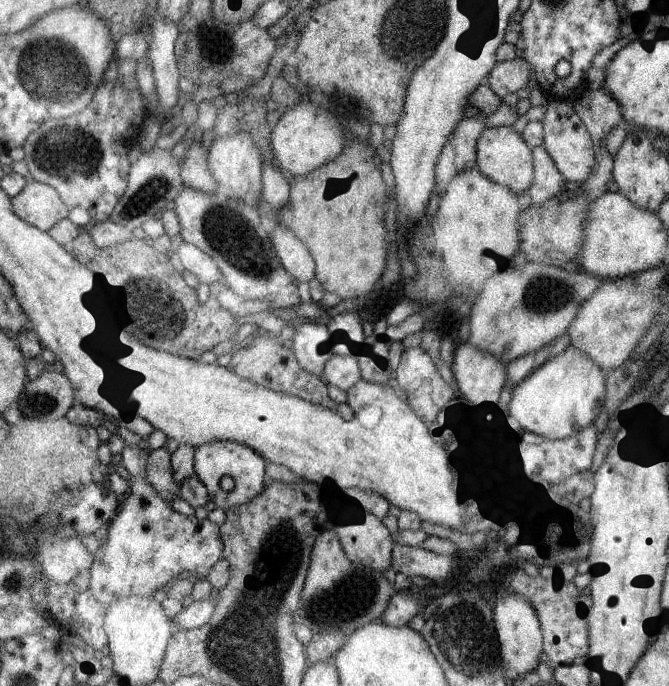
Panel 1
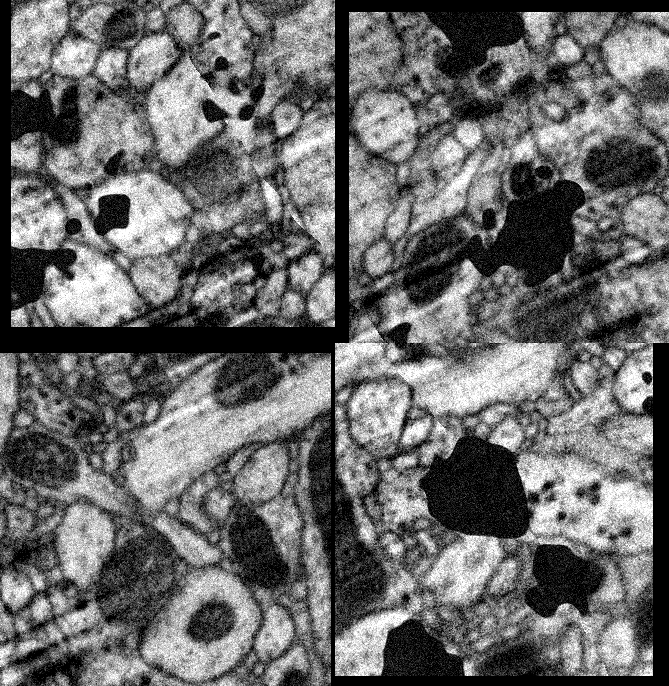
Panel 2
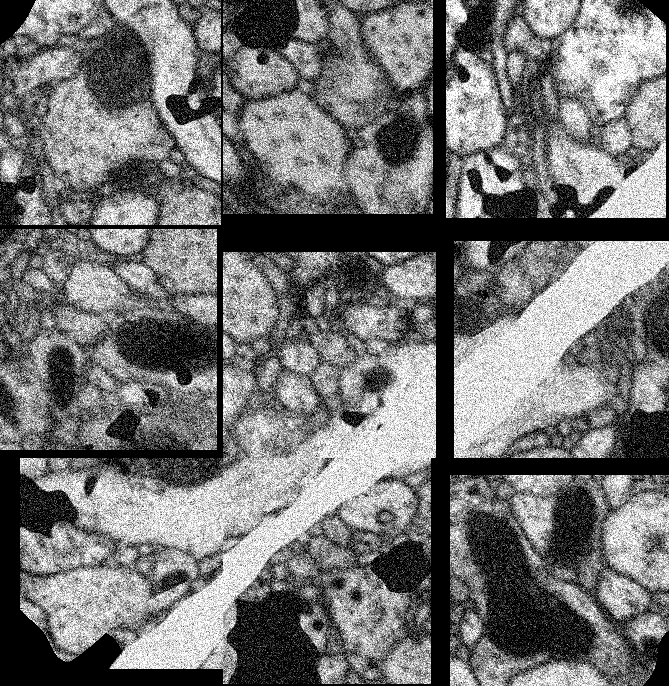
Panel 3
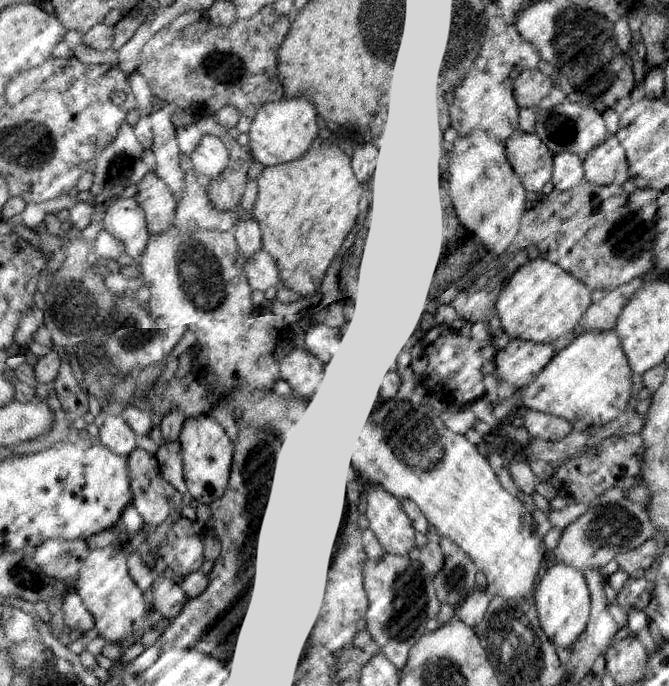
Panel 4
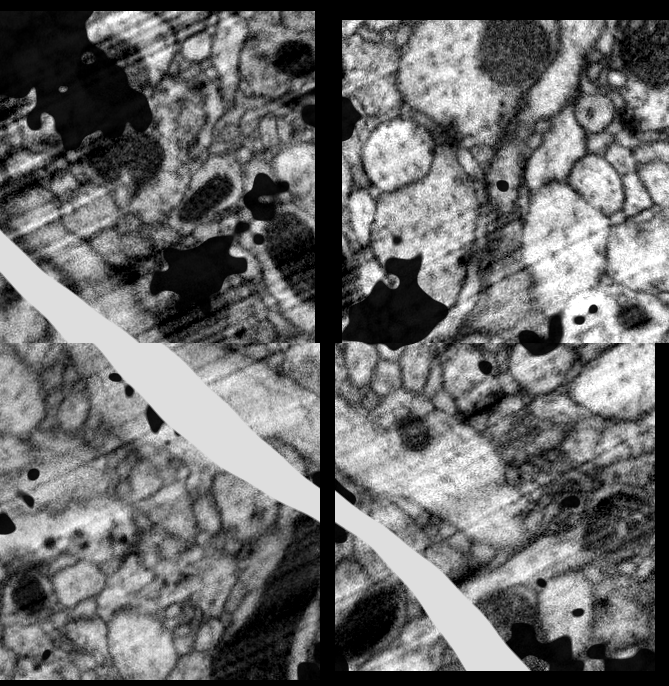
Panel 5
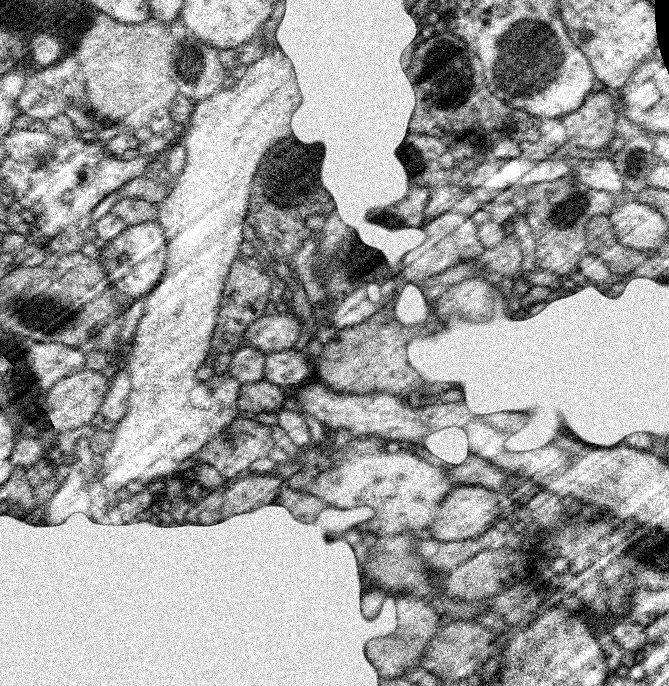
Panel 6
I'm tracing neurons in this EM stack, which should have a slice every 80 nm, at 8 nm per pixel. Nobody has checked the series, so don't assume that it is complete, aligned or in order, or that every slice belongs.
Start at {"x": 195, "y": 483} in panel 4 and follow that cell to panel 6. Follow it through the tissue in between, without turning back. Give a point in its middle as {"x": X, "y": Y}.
{"x": 145, "y": 245}

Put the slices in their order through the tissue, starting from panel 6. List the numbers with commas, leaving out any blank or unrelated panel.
6, 1, 3, 5, 2, 4

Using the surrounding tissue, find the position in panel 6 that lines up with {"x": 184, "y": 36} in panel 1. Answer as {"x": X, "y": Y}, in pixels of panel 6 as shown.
{"x": 568, "y": 187}

